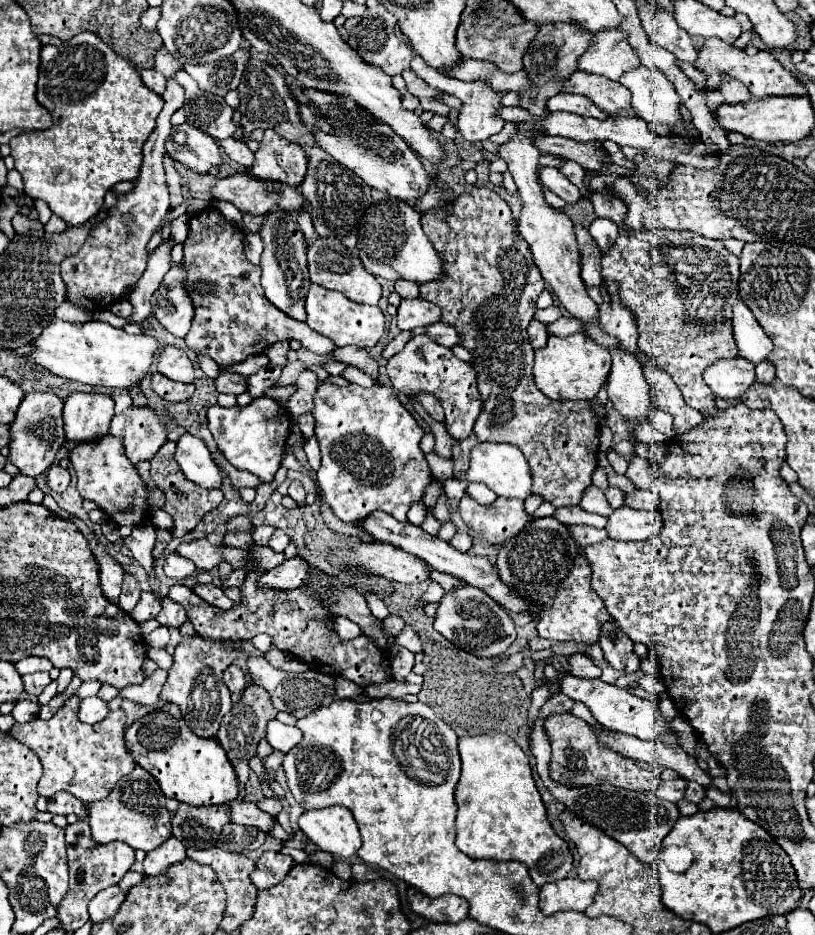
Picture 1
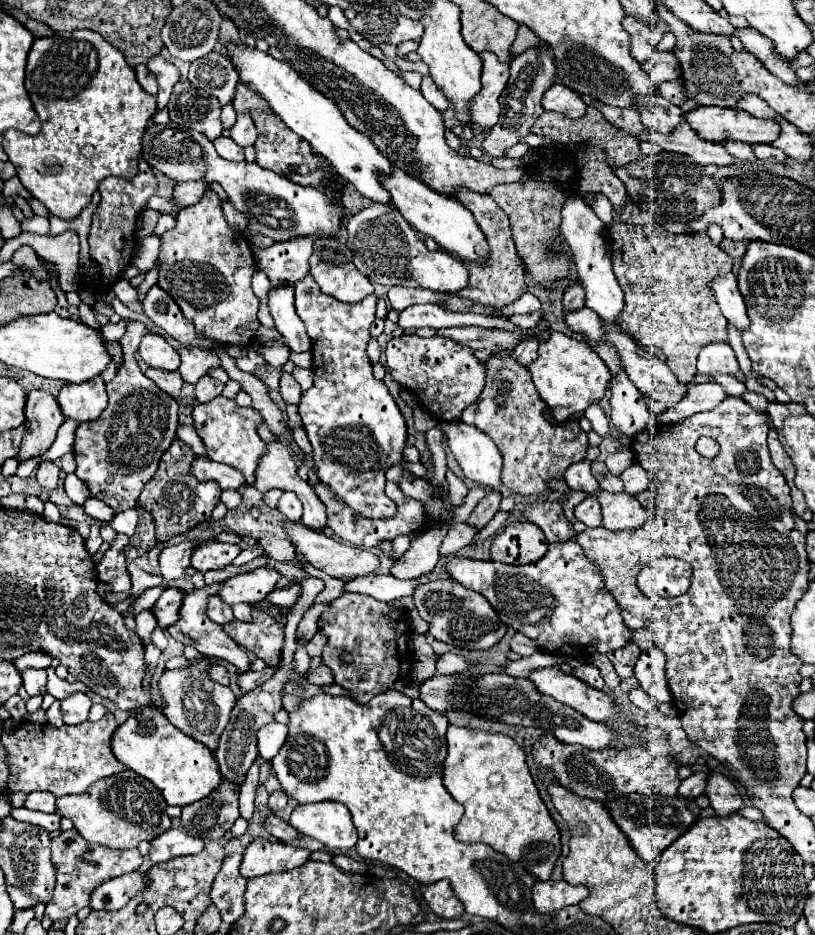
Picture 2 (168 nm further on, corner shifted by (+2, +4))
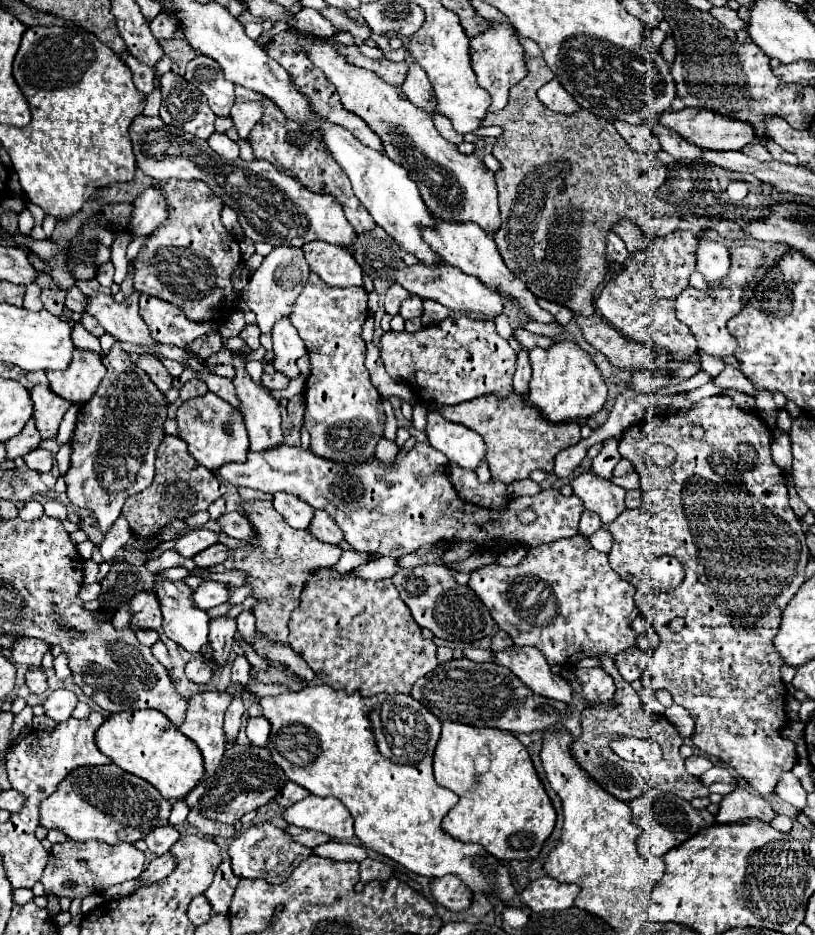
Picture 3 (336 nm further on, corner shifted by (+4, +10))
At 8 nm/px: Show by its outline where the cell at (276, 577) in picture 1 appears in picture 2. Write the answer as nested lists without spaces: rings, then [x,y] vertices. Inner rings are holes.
[[[264,566],[258,570],[228,578],[224,582],[224,588],[220,590],[220,598],[230,606],[238,602],[254,604],[254,602],[264,600],[270,592],[274,592],[280,580],[282,580],[280,570]]]

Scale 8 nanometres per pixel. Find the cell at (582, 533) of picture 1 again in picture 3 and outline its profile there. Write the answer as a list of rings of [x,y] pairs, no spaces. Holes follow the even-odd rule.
[[[450,464],[448,466],[448,476],[450,476],[450,482],[454,484],[454,488],[458,490],[460,498],[466,500],[466,502],[472,502],[472,504],[478,504],[478,506],[484,506],[484,508],[506,508],[508,504],[508,492],[506,492],[506,484],[502,482],[478,482],[476,478],[476,472],[470,472],[470,470],[462,470],[460,466],[454,466]]]

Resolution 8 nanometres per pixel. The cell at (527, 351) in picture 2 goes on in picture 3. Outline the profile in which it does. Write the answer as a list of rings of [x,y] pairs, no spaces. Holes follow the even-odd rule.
[[[520,350],[518,362],[516,362],[516,374],[514,374],[514,392],[522,398],[526,398],[526,394],[528,394],[530,374],[532,374],[532,368],[530,368],[530,360],[528,360],[528,352]]]

